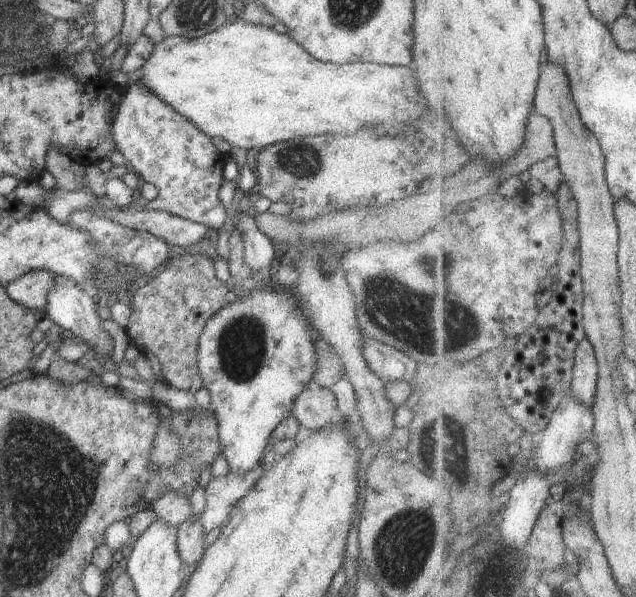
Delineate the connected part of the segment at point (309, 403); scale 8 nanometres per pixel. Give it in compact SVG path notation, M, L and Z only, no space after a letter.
M312 385L294 402L291 414L312 431L322 431L339 420L335 395L327 389Z

